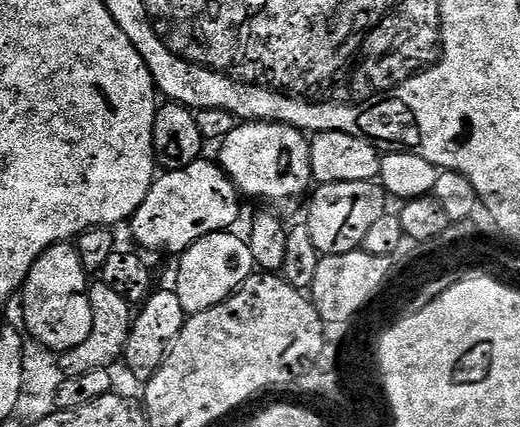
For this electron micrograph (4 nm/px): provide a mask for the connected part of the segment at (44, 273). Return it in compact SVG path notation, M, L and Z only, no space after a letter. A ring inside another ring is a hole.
M72 243L56 244L47 249L35 266L31 266L31 274L20 291L26 318L24 329L28 335L56 354L69 352L87 342L87 334L91 334L90 287L90 273L85 271Z

